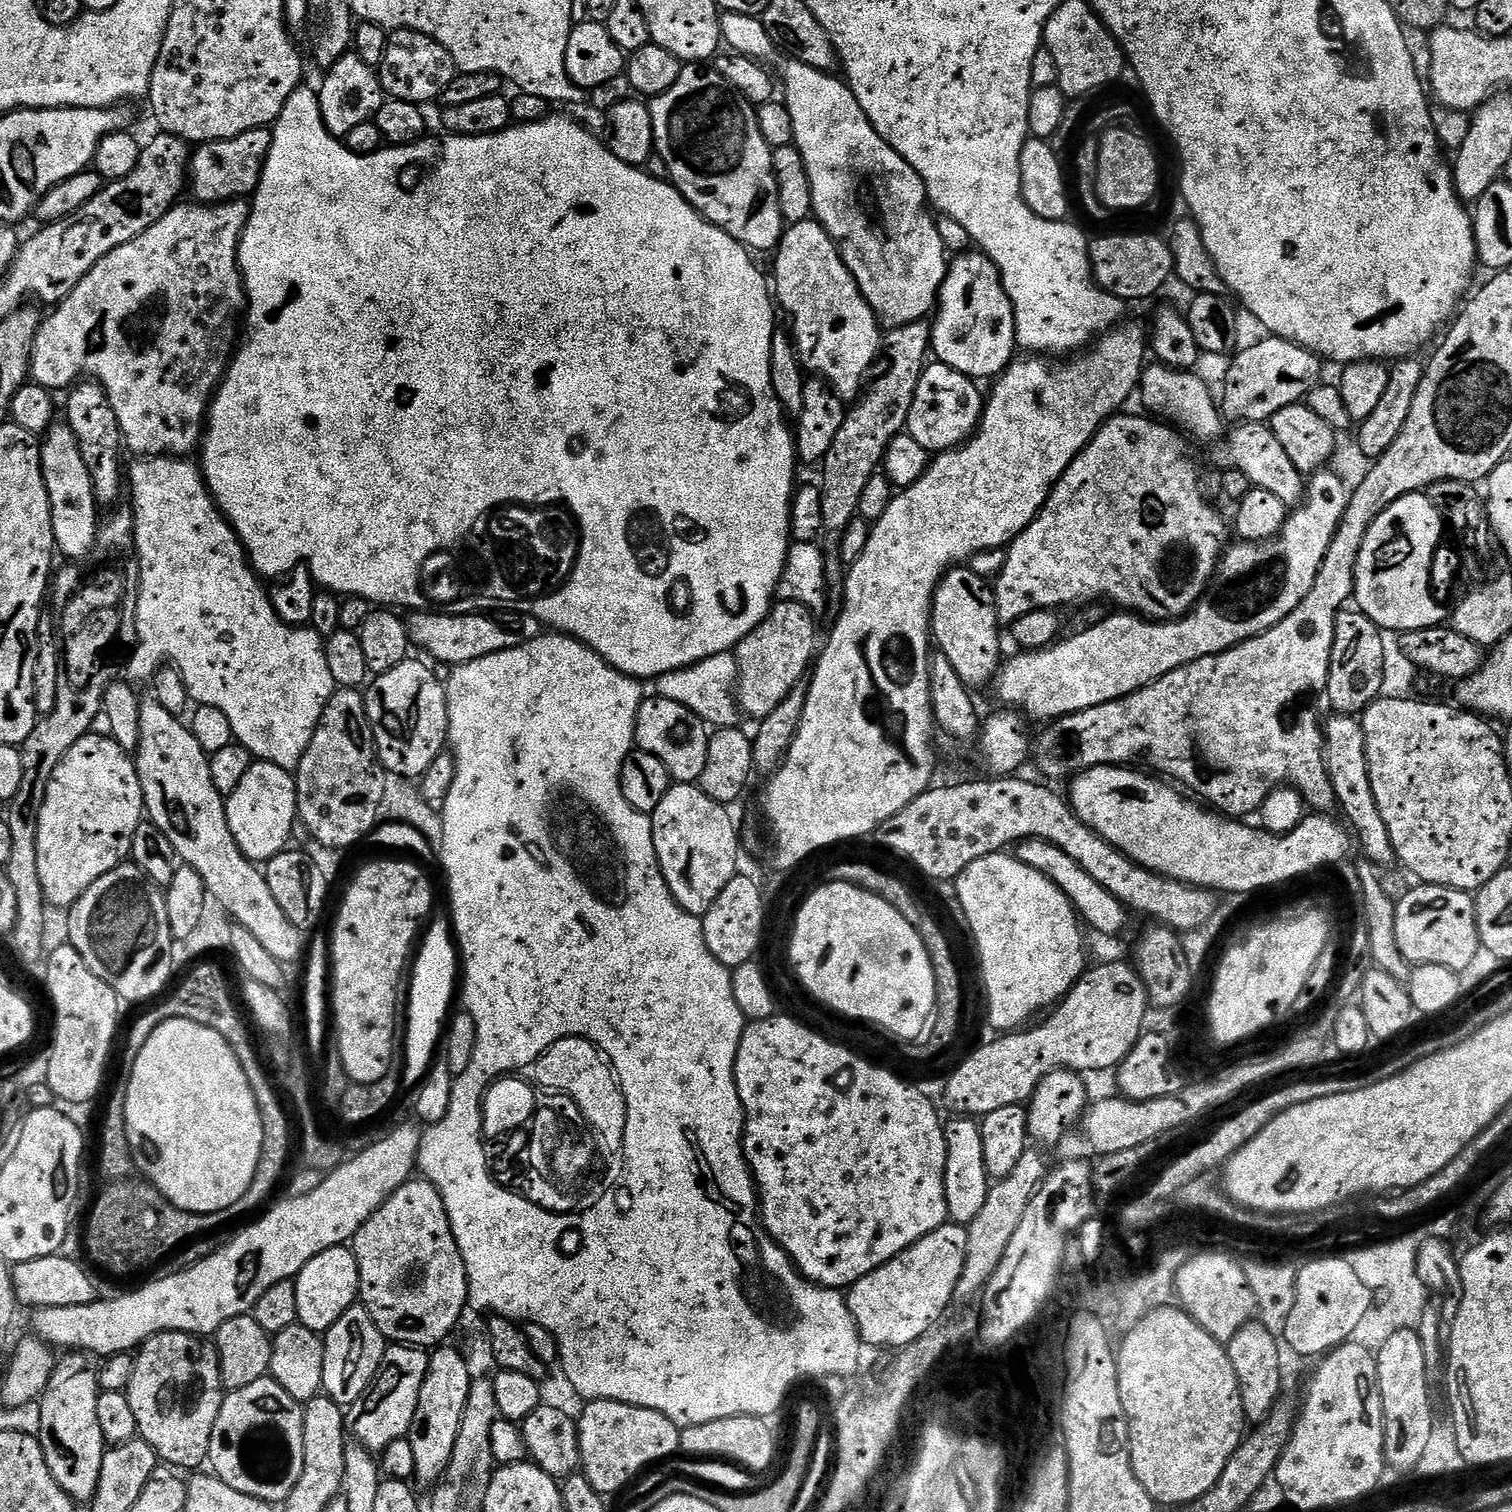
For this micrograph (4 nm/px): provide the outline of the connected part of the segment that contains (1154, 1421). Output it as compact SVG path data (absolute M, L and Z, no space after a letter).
M1167 1306L1146 1314L1132 1330L1122 1336L1116 1353L1116 1365L1118 1366L1118 1390L1122 1394L1122 1410L1128 1419L1128 1449L1132 1455L1132 1469L1138 1482L1142 1482L1146 1494L1150 1494L1157 1505L1195 1505L1196 1501L1202 1499L1214 1487L1218 1478L1222 1478L1222 1470L1226 1470L1226 1462L1230 1462L1234 1450L1240 1448L1240 1441L1246 1435L1246 1427L1244 1428L1246 1417L1240 1397L1240 1387L1238 1378L1234 1374L1234 1366L1230 1366L1227 1347L1221 1341L1214 1339L1206 1330L1202 1330L1202 1326L1198 1326L1198 1322L1194 1322L1183 1308Z

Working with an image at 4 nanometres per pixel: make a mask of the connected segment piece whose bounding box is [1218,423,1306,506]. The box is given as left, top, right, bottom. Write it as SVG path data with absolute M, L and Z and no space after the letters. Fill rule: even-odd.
M1267 423L1236 424L1233 429L1219 441L1221 465L1242 470L1251 487L1270 490L1270 494L1275 494L1283 504L1299 505L1306 491L1305 473L1300 472L1294 462L1290 462L1286 450L1282 450L1278 438L1274 438L1271 427Z

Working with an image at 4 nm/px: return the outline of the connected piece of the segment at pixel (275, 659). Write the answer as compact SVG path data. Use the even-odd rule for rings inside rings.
M145 456L143 458L133 459L133 464L126 468L126 480L132 483L132 501L130 501L130 507L132 509L132 517L134 518L134 534L136 535L136 557L140 559L140 593L138 594L138 606L136 607L136 642L131 649L130 655L126 660L126 668L128 664L127 679L132 682L136 680L144 680L144 682L151 681L155 676L156 671L169 664L173 668L177 668L182 674L182 678L186 682L186 690L188 691L189 701L195 702L197 705L205 704L206 706L214 706L218 710L222 710L222 714L226 714L226 718L230 718L230 726L232 727L232 735L235 743L240 744L246 750L250 750L250 754L257 761L265 764L273 764L279 768L285 768L288 772L295 773L296 768L302 762L302 754L306 754L306 746L310 746L310 738L314 738L314 730L318 726L318 722L322 718L322 710L326 710L326 702L330 702L330 698L335 694L337 685L334 682L334 678L330 675L330 666L326 666L326 654L324 653L324 641L325 637L320 636L310 626L302 628L290 628L287 624L283 624L278 618L278 614L274 610L272 605L272 597L263 588L261 577L257 576L252 570L252 565L248 563L246 559L246 553L243 544L240 543L236 532L232 528L232 525L228 523L224 518L223 512L216 506L216 501L213 500L212 495L208 493L208 486L204 482L204 473L195 463L191 464L191 459L181 458L178 456Z

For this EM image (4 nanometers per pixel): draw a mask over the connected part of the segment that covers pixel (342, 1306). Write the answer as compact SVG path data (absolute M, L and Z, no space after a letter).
M341 1246L322 1250L296 1277L296 1289L298 1290L298 1314L296 1319L299 1324L321 1334L328 1331L357 1303L360 1295L360 1283L358 1282L358 1262L354 1258L351 1247Z

